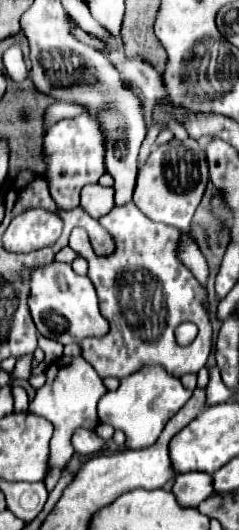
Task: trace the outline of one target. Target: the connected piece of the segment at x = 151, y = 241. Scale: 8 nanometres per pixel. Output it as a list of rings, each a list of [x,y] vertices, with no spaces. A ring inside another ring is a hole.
[[[132,201],[114,207],[100,219],[100,225],[114,239],[116,251],[112,255],[96,255],[84,229],[74,229],[70,235],[70,247],[88,261],[88,277],[96,287],[100,311],[110,323],[106,337],[84,339],[82,357],[100,377],[118,377],[118,371],[120,375],[130,375],[144,365],[162,365],[174,377],[198,373],[206,365],[212,347],[212,325],[204,307],[206,289],[176,257],[180,231],[146,219]],[[184,321],[192,321],[198,327],[198,335],[190,345],[180,347],[174,339],[174,329]]]

